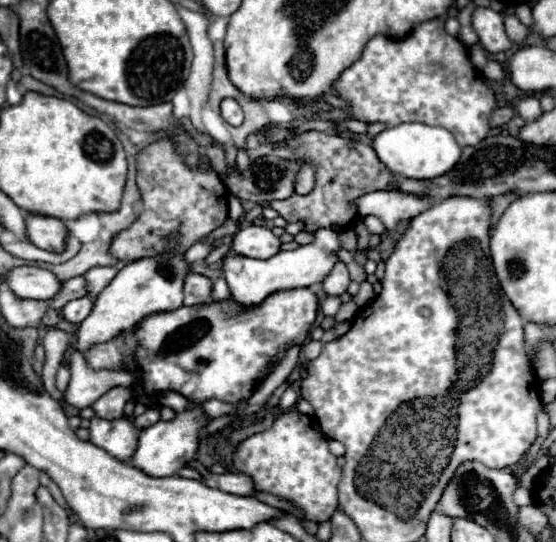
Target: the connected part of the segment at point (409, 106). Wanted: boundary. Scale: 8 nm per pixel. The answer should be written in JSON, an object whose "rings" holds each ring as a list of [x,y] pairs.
{"rings":[[[439,18],[429,20],[413,28],[413,32],[403,40],[393,40],[387,36],[375,36],[367,42],[361,60],[347,68],[337,80],[335,88],[339,96],[351,102],[349,114],[363,122],[385,122],[387,126],[397,126],[401,122],[421,122],[429,126],[441,126],[449,130],[459,146],[471,146],[481,142],[491,126],[489,116],[497,108],[495,94],[485,86],[483,78],[473,70],[469,54],[465,52],[463,42],[449,36]]]}

